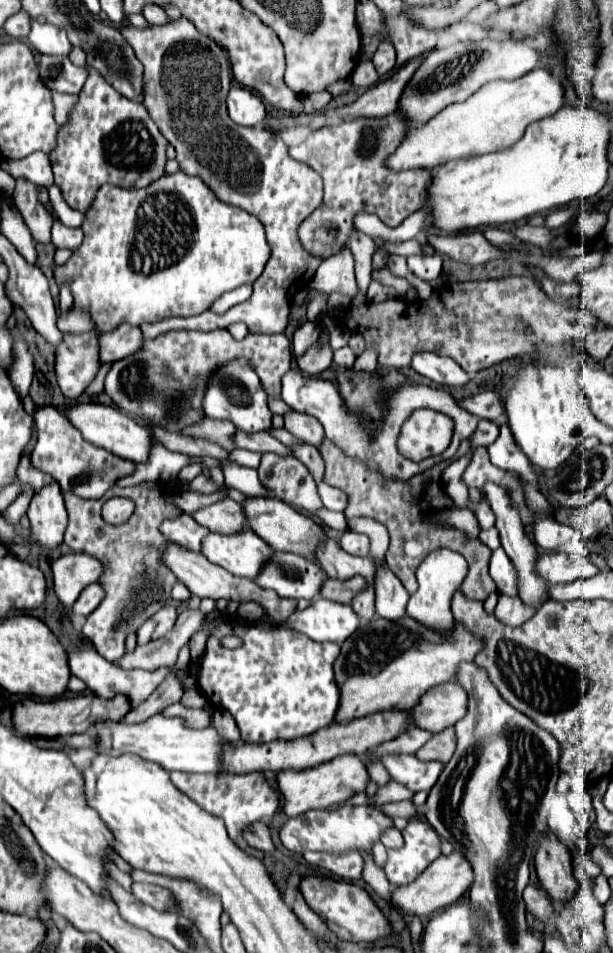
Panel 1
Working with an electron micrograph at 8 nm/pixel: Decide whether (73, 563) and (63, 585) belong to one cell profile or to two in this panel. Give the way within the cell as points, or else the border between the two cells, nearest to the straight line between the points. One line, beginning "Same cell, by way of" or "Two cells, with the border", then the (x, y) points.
Same cell, by way of (60, 569)

